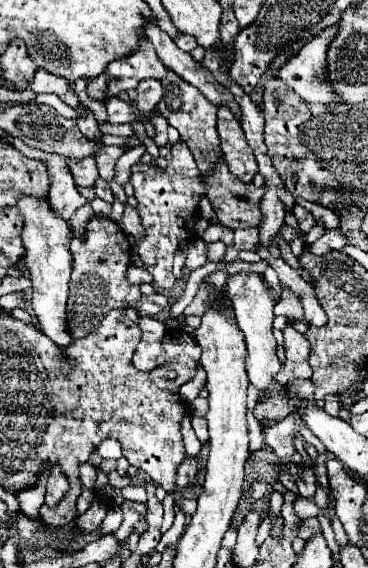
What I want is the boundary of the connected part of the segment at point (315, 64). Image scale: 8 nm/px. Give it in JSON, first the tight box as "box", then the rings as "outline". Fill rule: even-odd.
{"box":[278,26,340,104],"outline":[[[338,26],[326,28],[320,32],[320,36],[308,40],[302,50],[278,70],[278,78],[286,82],[296,94],[300,94],[302,100],[322,104],[340,102],[332,86],[328,86],[324,80],[324,52],[328,48],[328,40],[332,40],[336,32]]]}

